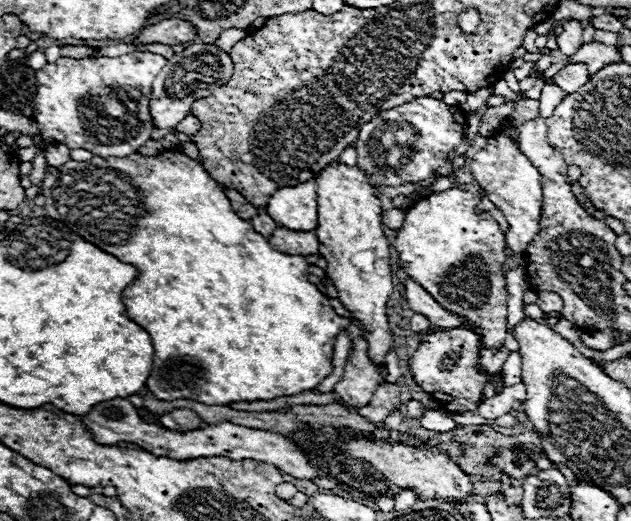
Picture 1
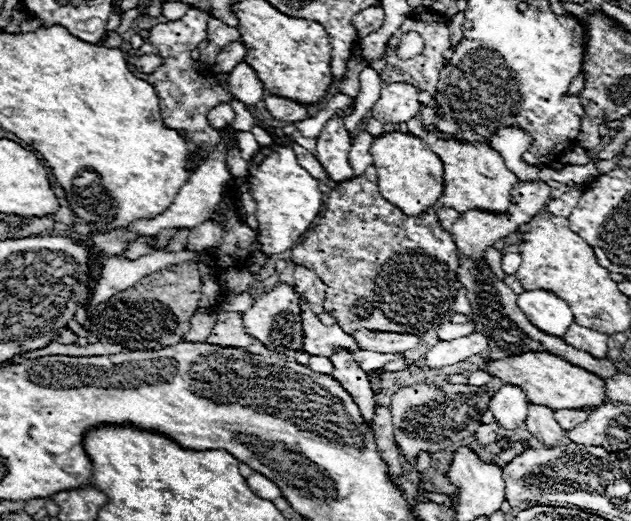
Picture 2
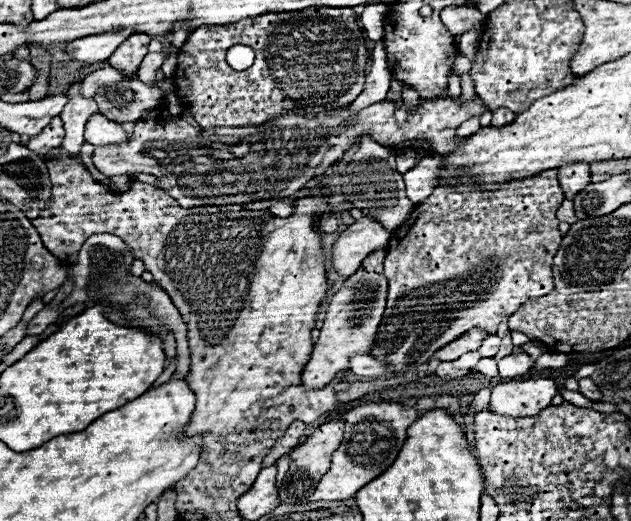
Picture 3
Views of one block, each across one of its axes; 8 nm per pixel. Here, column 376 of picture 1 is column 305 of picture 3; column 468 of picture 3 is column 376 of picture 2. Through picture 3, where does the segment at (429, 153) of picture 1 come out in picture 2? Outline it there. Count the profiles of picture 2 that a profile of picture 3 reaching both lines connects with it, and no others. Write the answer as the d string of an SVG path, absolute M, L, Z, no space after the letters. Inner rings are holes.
M392 84L382 86L382 94L378 102L372 106L372 116L382 120L384 124L400 124L408 122L420 110L418 90L410 84Z

